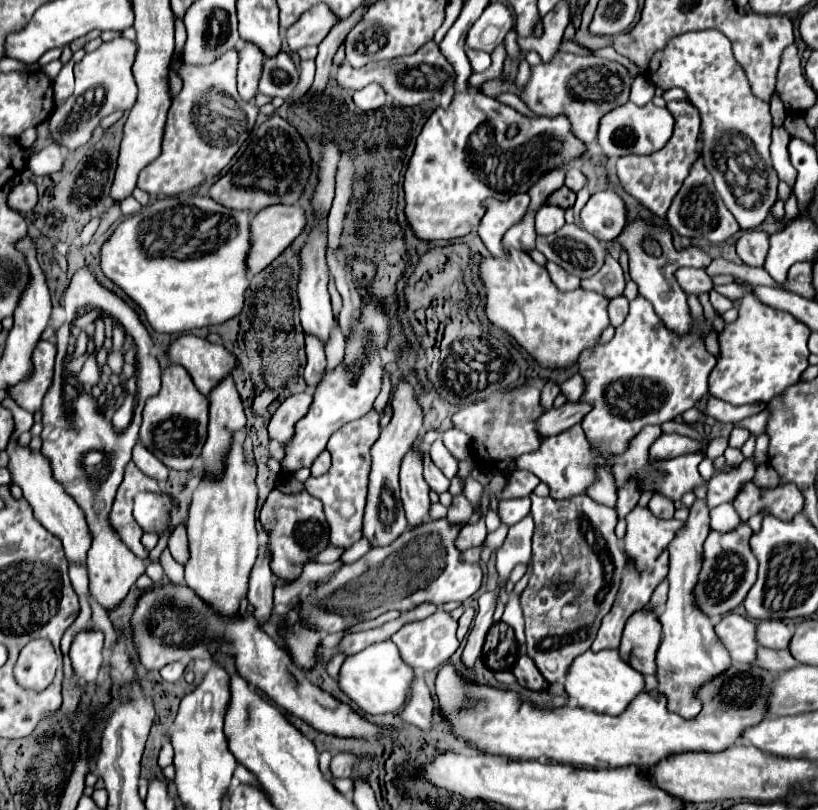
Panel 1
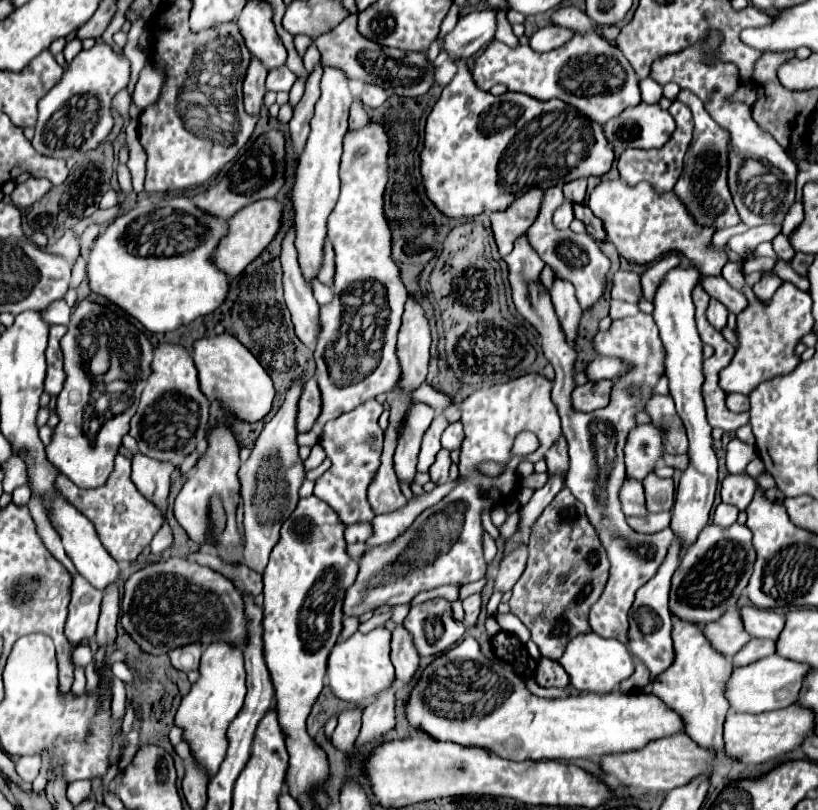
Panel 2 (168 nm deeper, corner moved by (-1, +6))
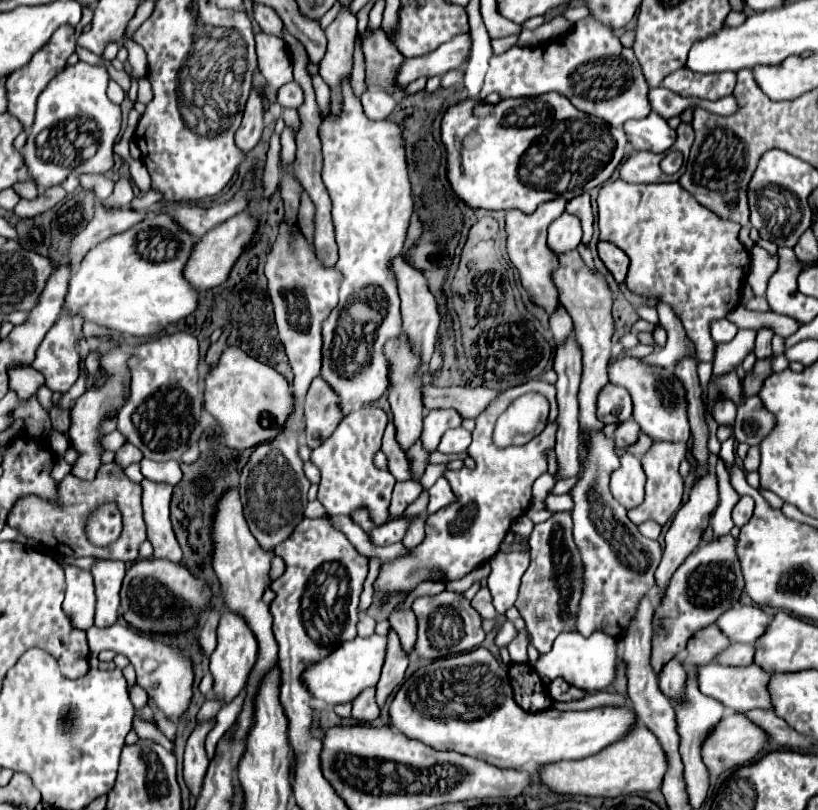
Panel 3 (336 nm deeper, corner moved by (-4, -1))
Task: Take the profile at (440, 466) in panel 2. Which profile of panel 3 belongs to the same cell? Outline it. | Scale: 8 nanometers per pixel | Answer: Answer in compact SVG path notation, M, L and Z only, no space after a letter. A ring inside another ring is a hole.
M440 477L436 481L436 485L428 489L428 495L430 495L430 501L428 501L426 511L430 515L444 509L444 507L448 507L448 505L452 505L456 501L456 497L454 497L454 493L452 493L452 489L450 489L450 485L448 485L448 481L444 477Z

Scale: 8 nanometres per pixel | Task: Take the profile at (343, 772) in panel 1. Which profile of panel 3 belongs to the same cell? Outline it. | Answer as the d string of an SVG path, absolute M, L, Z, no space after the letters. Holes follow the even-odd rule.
M368 687L354 699L352 717L360 723L368 723L368 721L376 719L378 713L380 713L380 707L376 703L376 687Z

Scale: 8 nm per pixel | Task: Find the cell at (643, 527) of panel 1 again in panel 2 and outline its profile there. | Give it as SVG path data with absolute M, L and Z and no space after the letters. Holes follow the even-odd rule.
M625 478L619 498L623 502L625 516L637 516L637 518L645 518L647 516L645 494L643 494L643 484L641 482L631 480L631 478Z

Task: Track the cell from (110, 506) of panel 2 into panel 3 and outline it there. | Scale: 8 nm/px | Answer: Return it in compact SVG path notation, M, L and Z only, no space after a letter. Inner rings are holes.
M108 463L100 465L96 479L92 481L82 481L76 475L66 475L64 481L58 485L60 487L60 499L58 503L48 503L38 497L24 497L14 505L8 517L8 525L24 533L26 537L38 541L40 545L46 545L48 549L54 549L58 555L66 557L104 557L104 559L118 559L124 563L134 563L138 557L138 547L142 541L146 541L146 525L142 519L142 487L134 481L130 481L124 471L118 469L118 465ZM106 501L116 501L118 509L124 519L124 529L118 537L118 541L110 543L110 547L94 547L84 535L84 523L88 515L102 503Z

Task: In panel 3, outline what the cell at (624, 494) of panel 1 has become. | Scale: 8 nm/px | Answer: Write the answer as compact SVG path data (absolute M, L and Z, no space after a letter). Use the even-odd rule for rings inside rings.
M622 421L622 423L618 423L616 431L614 431L616 447L630 445L632 441L638 439L638 433L640 433L640 425L636 421Z

